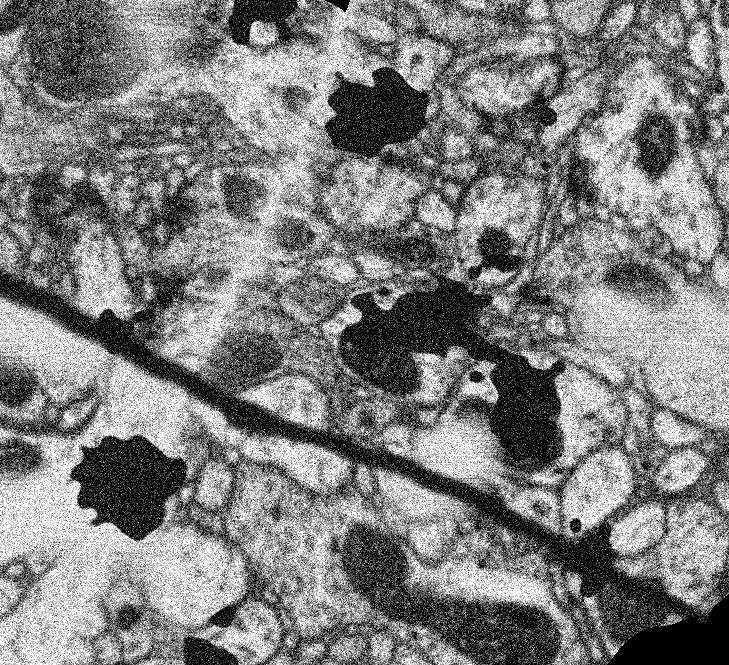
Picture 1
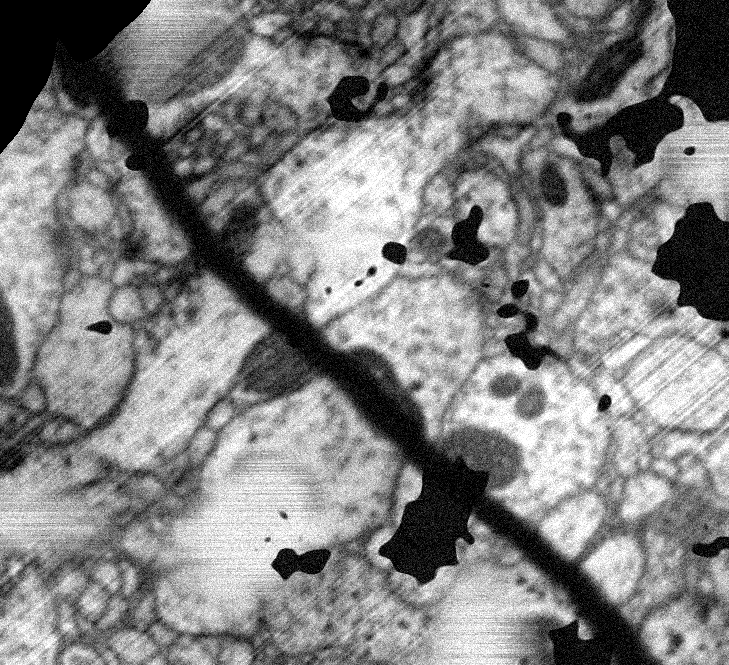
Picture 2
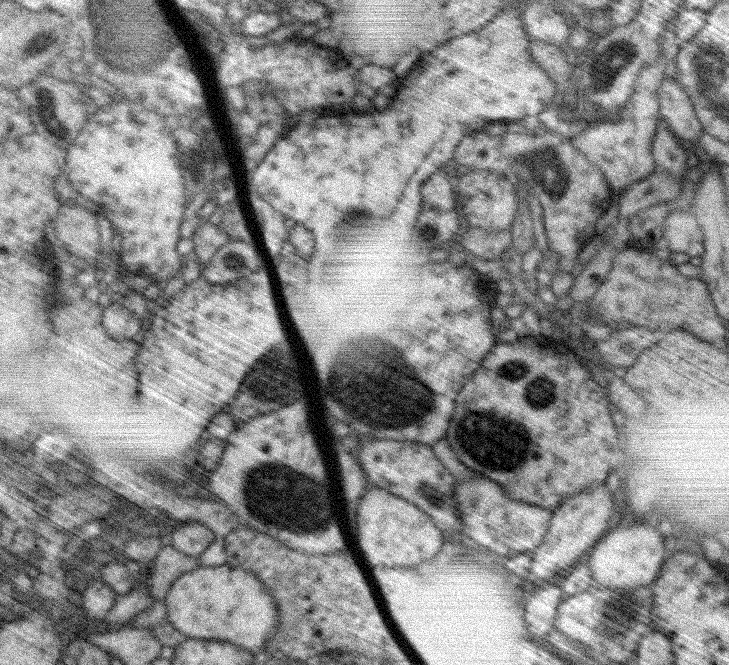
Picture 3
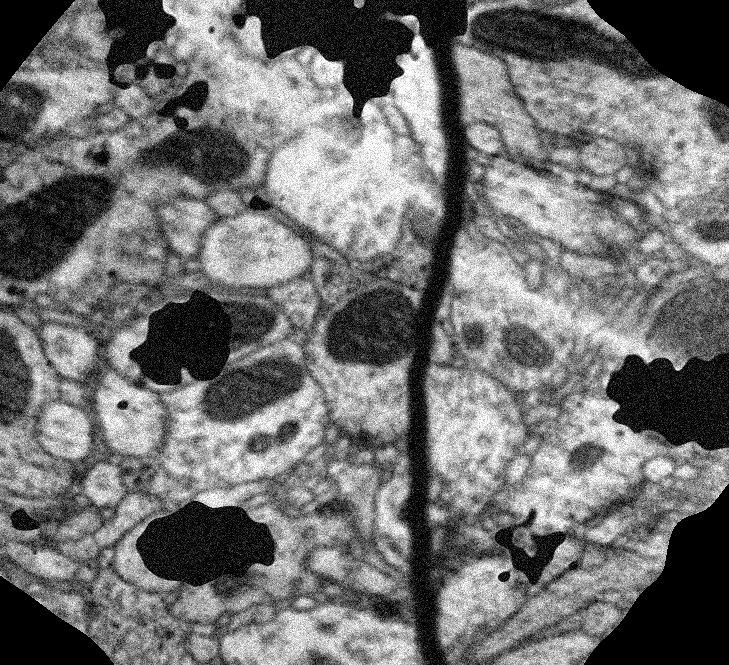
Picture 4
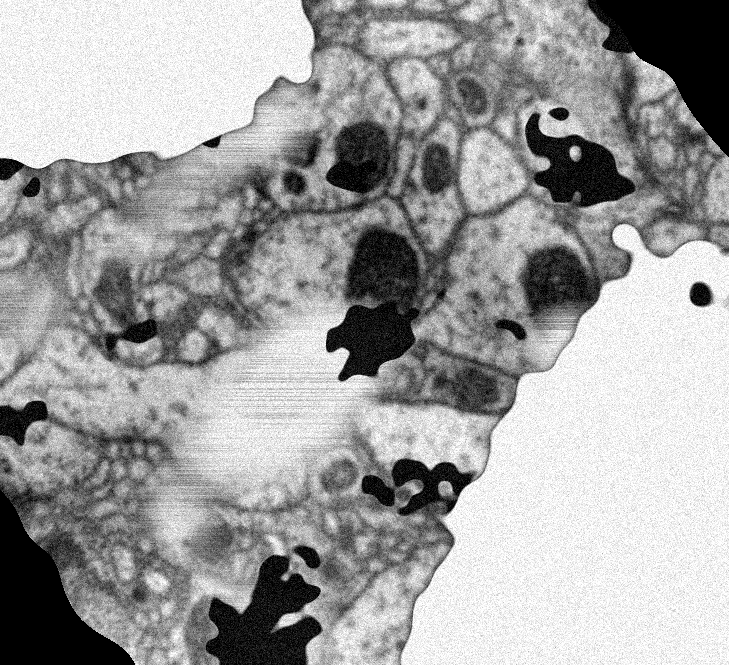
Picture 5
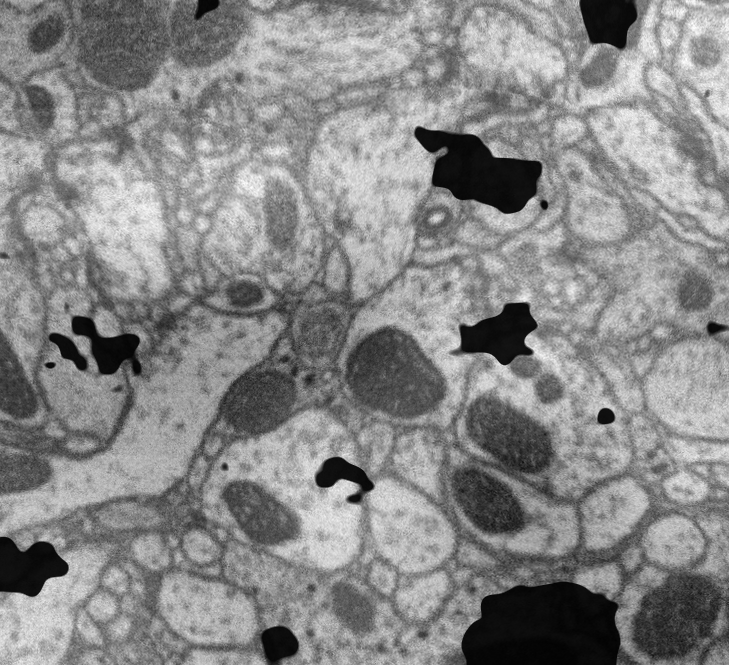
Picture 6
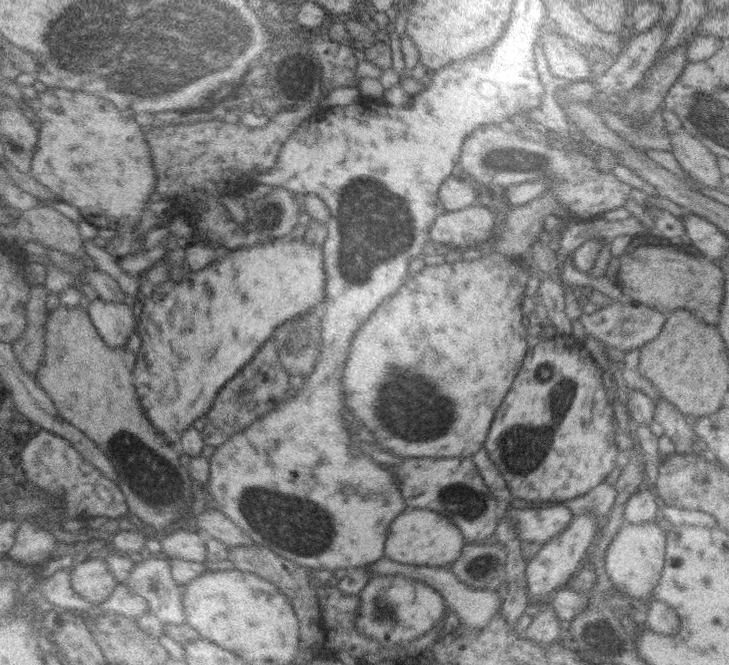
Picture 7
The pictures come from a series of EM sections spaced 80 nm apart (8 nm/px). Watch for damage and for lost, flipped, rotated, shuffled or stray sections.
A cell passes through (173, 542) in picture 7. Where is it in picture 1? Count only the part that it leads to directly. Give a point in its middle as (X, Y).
(214, 482)

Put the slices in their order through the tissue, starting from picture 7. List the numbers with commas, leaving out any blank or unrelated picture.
7, 5, 3, 2, 6, 4, 1

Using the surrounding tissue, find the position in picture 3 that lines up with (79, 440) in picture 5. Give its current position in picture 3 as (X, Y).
(431, 48)

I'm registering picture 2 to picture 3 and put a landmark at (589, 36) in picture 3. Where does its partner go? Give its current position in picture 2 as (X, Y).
(589, 40)

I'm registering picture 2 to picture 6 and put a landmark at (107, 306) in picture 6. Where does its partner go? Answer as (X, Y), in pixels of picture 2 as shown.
(132, 280)

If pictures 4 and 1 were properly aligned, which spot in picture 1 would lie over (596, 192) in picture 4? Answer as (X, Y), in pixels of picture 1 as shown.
(42, 231)

